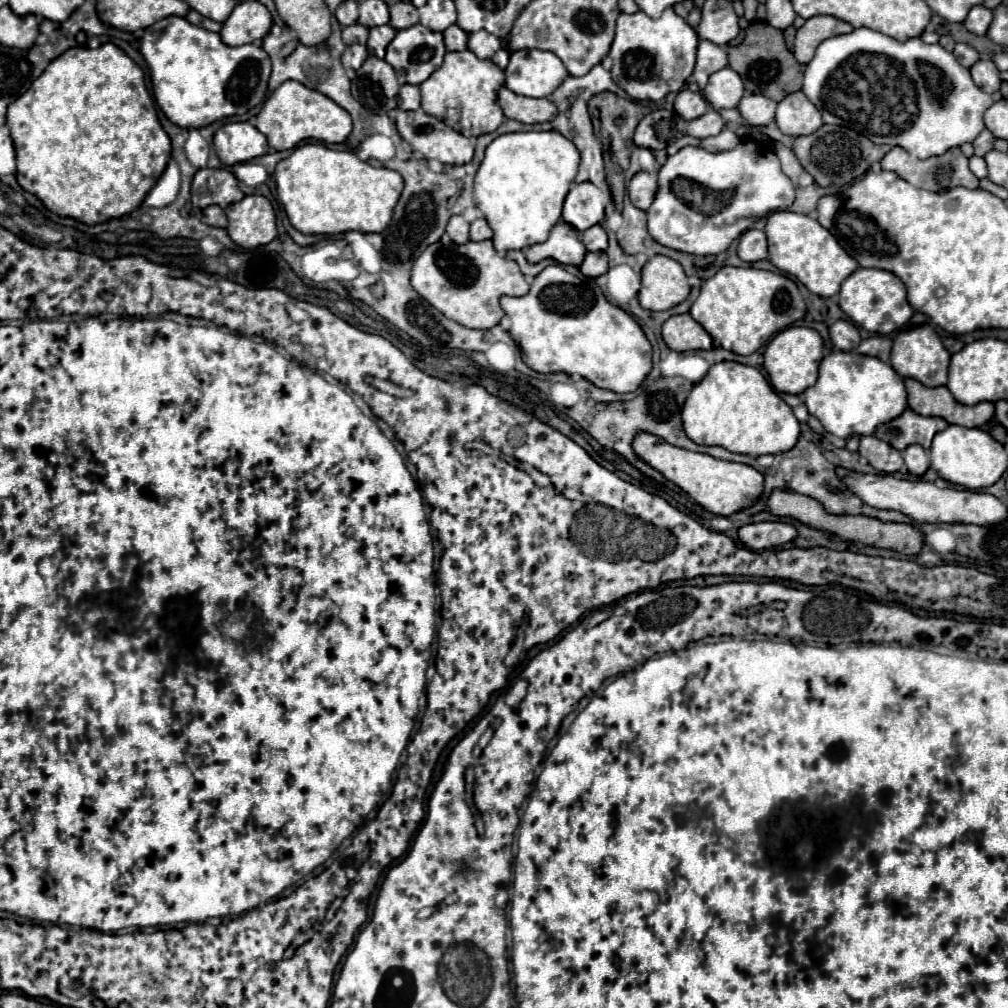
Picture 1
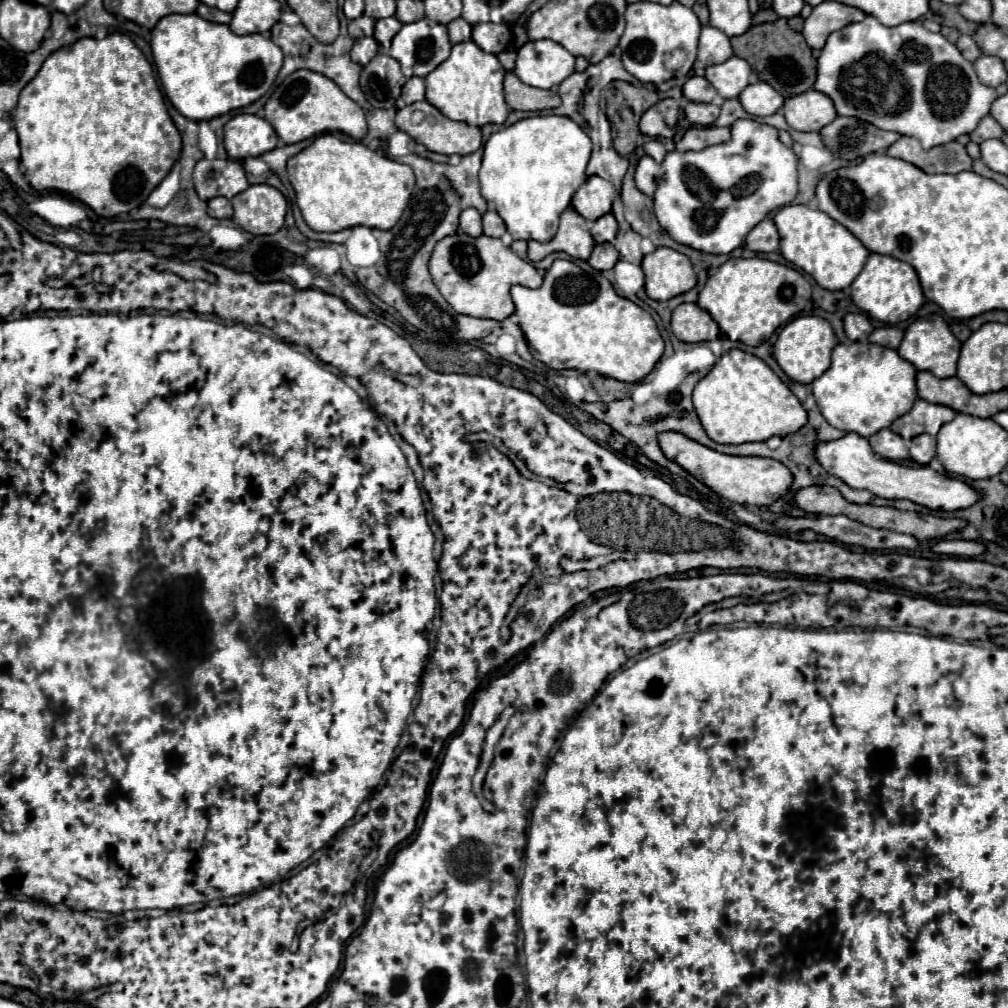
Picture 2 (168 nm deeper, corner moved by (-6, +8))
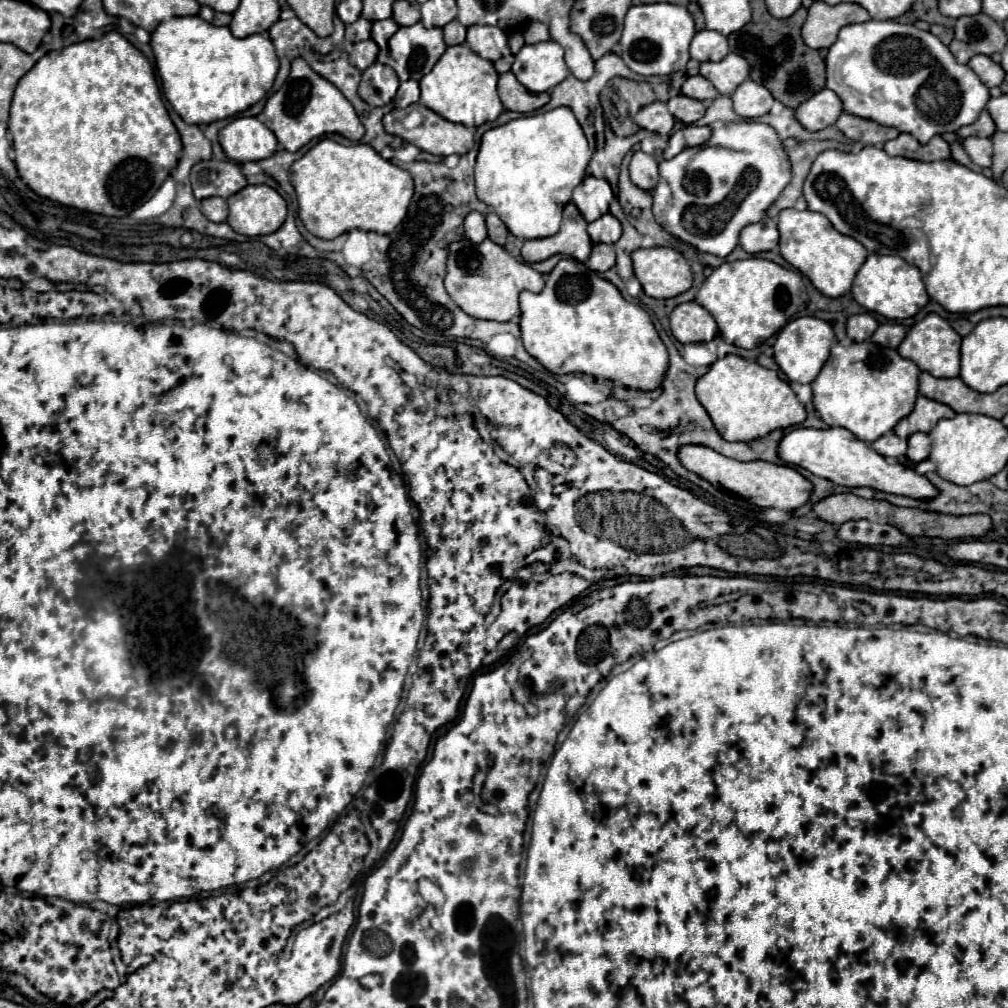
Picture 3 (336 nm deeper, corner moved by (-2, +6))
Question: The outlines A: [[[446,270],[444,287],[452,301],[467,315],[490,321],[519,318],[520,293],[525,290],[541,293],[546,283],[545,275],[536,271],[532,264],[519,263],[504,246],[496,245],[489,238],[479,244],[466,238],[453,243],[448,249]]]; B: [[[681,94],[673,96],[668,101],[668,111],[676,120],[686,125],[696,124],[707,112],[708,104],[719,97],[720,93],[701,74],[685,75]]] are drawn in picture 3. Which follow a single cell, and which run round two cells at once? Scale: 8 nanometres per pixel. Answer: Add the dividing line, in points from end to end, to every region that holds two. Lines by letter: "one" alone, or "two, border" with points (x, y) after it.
A: one
B: two, border (681, 94), (686, 94), (708, 103)

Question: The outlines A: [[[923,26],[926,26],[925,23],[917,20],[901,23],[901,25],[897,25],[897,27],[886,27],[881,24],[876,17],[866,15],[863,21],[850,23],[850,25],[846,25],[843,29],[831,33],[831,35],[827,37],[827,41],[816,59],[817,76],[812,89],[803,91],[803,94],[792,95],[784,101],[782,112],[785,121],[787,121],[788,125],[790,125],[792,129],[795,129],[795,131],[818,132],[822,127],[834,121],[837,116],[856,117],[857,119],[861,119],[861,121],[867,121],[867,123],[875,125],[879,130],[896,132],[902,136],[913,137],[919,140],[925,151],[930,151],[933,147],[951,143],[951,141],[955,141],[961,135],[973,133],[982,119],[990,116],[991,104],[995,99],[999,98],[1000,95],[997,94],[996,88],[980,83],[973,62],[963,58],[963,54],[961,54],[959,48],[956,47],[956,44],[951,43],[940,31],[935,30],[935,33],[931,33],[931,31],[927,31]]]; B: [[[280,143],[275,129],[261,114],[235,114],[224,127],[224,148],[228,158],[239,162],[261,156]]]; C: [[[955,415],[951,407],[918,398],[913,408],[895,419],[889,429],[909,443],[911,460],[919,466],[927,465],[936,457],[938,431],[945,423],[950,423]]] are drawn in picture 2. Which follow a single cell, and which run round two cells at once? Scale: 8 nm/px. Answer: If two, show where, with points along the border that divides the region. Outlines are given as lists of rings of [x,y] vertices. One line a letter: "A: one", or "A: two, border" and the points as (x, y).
A: two, border (812, 89), (819, 90), (830, 100), (837, 115)
B: one
C: two, border (935, 436), (926, 433), (916, 434), (909, 442)

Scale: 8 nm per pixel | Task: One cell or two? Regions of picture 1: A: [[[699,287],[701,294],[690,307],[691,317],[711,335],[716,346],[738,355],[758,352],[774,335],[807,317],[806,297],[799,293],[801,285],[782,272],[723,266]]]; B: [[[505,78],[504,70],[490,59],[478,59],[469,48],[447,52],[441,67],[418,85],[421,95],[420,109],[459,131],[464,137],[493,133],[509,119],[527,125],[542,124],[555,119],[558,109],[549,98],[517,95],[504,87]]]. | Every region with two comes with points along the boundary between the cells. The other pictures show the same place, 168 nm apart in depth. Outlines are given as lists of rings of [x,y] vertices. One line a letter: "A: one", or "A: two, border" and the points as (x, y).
A: one
B: two, border (503, 87), (497, 92), (497, 102), (506, 119)

